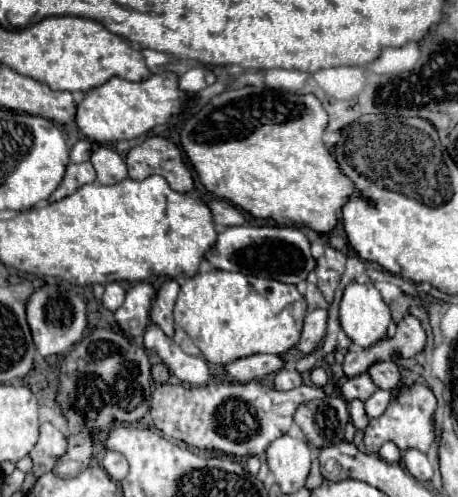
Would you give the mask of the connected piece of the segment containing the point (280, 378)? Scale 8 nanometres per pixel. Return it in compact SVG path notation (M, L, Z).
M283 368L283 370L277 372L273 384L275 384L275 390L291 390L291 388L295 388L295 386L301 386L303 380L301 380L301 376L299 376L297 370Z

